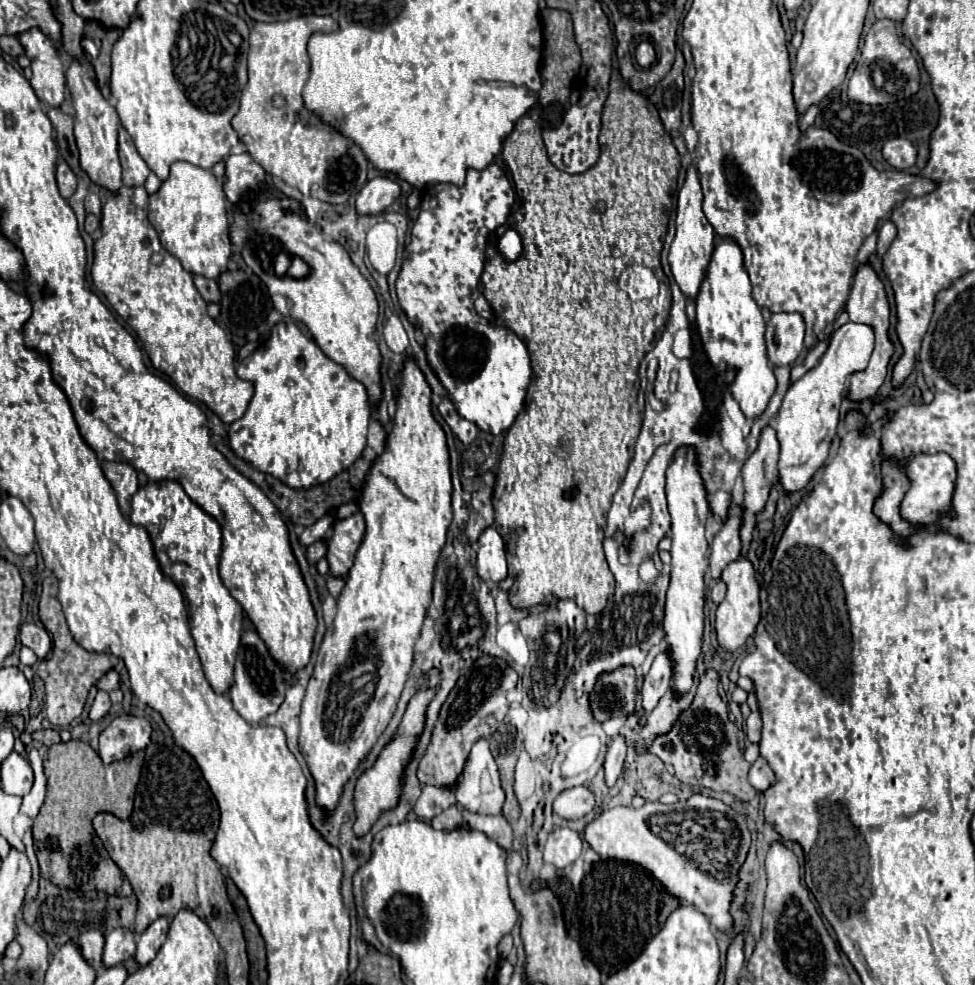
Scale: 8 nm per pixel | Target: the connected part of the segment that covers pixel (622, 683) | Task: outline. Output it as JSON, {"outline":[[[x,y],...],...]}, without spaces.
{"outline":[[[621,665],[613,671],[599,675],[593,691],[589,693],[589,707],[593,719],[603,723],[615,713],[635,715],[637,699],[637,673],[631,665]]]}

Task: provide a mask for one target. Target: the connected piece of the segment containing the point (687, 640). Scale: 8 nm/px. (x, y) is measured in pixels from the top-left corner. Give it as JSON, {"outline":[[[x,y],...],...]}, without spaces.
{"outline":[[[687,447],[677,451],[671,467],[667,469],[667,503],[671,513],[671,585],[667,591],[667,605],[665,605],[665,639],[669,643],[669,653],[675,665],[673,683],[679,693],[691,687],[691,675],[695,671],[697,657],[701,653],[701,635],[703,635],[703,599],[705,599],[705,583],[703,575],[709,565],[709,545],[705,539],[705,521],[711,515],[707,493],[703,481],[697,473],[695,453]]]}

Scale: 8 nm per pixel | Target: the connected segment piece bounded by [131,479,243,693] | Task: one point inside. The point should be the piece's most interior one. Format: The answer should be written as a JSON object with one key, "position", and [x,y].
{"position":[187,542]}

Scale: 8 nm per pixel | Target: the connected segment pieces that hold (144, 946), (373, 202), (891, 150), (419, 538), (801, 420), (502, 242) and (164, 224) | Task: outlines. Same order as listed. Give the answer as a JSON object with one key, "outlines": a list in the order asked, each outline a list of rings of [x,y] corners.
{"outlines":[[[[159,917],[139,937],[139,941],[137,941],[137,953],[135,953],[135,959],[137,959],[139,965],[147,965],[149,961],[155,959],[157,951],[165,943],[167,929],[169,929],[169,919],[167,917]]],[[[379,175],[367,181],[367,185],[357,195],[355,205],[361,215],[375,215],[375,213],[385,211],[399,195],[401,195],[399,183],[385,175]]],[[[895,137],[883,145],[883,159],[895,169],[909,169],[911,165],[915,165],[917,149],[909,139]]],[[[409,357],[401,373],[393,429],[387,435],[385,451],[373,461],[367,473],[367,481],[359,499],[359,507],[367,523],[367,533],[355,555],[355,563],[347,573],[345,587],[337,599],[337,615],[331,635],[327,629],[321,641],[315,671],[309,679],[299,717],[299,747],[315,779],[317,803],[325,809],[333,809],[337,805],[343,785],[353,775],[361,759],[377,743],[395,713],[397,701],[413,665],[413,651],[425,619],[425,609],[431,603],[435,563],[445,545],[447,527],[453,517],[451,491],[453,487],[445,431],[431,413],[431,387],[415,359]]],[[[845,323],[829,337],[829,347],[819,359],[819,363],[809,369],[801,379],[793,381],[783,397],[777,415],[777,439],[781,443],[779,459],[779,485],[783,491],[803,489],[813,473],[823,467],[829,457],[831,441],[837,433],[839,407],[843,401],[843,391],[847,389],[845,377],[865,371],[869,357],[875,347],[875,331],[871,325]]],[[[509,229],[509,231],[499,239],[497,249],[499,249],[499,253],[501,253],[507,261],[519,259],[521,249],[523,249],[523,247],[521,247],[521,237],[519,237],[519,233],[513,231],[513,229]]],[[[175,161],[159,191],[149,195],[149,221],[159,233],[163,249],[175,255],[185,271],[217,279],[227,269],[231,255],[227,195],[211,169]]]]}

